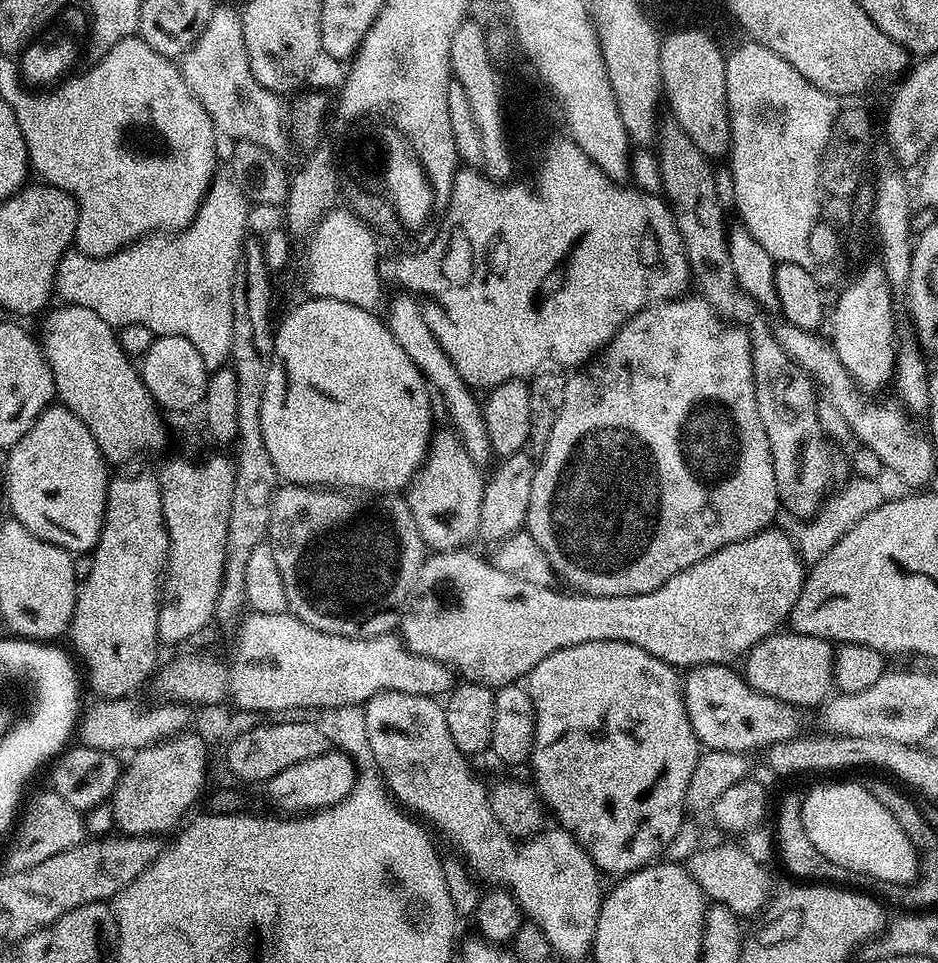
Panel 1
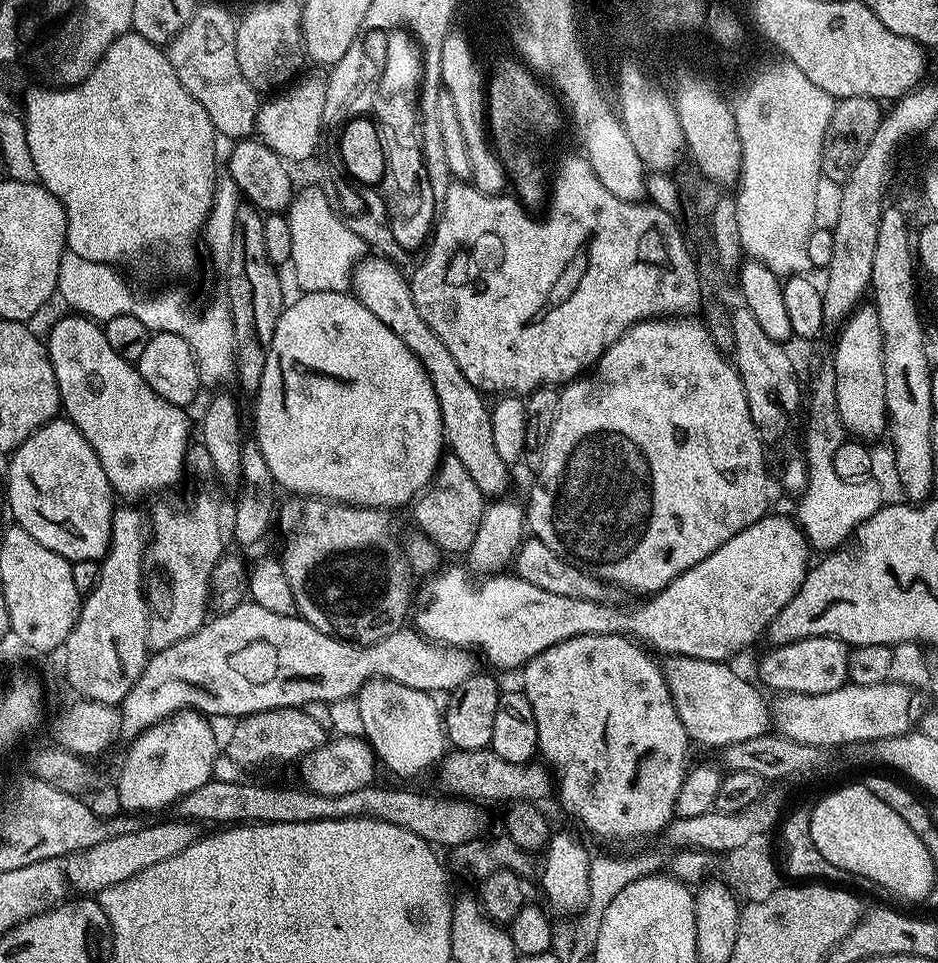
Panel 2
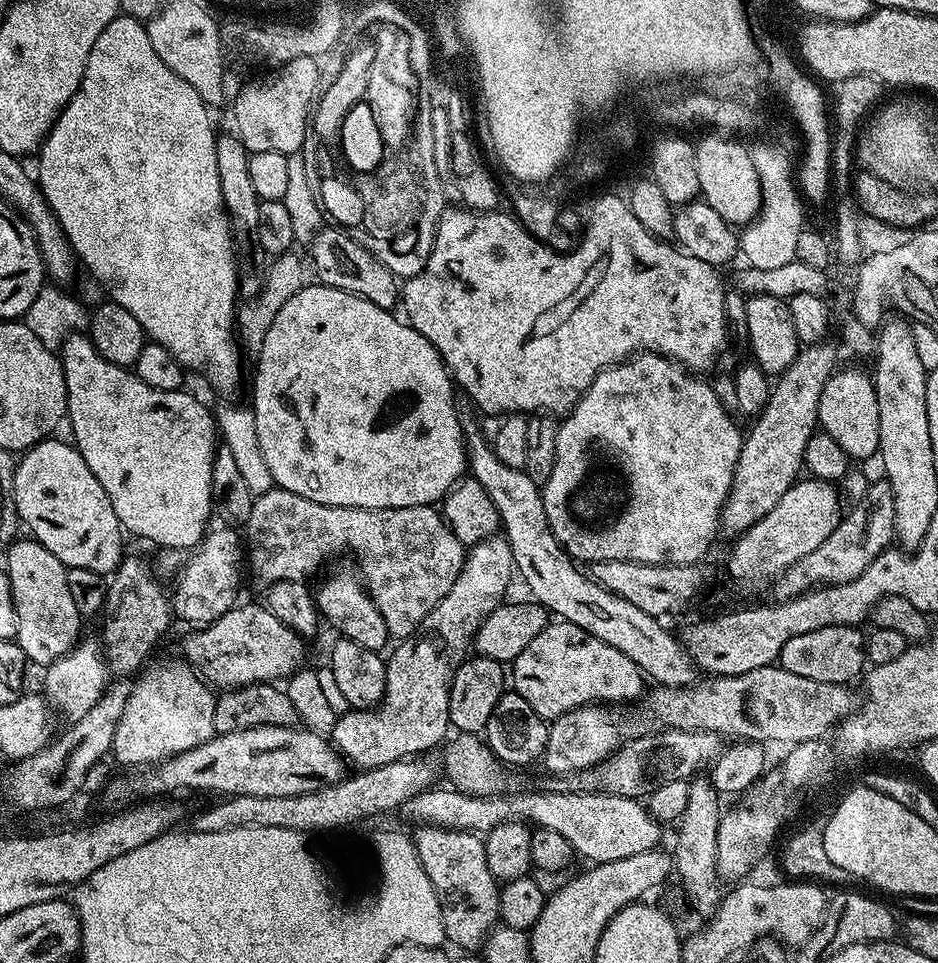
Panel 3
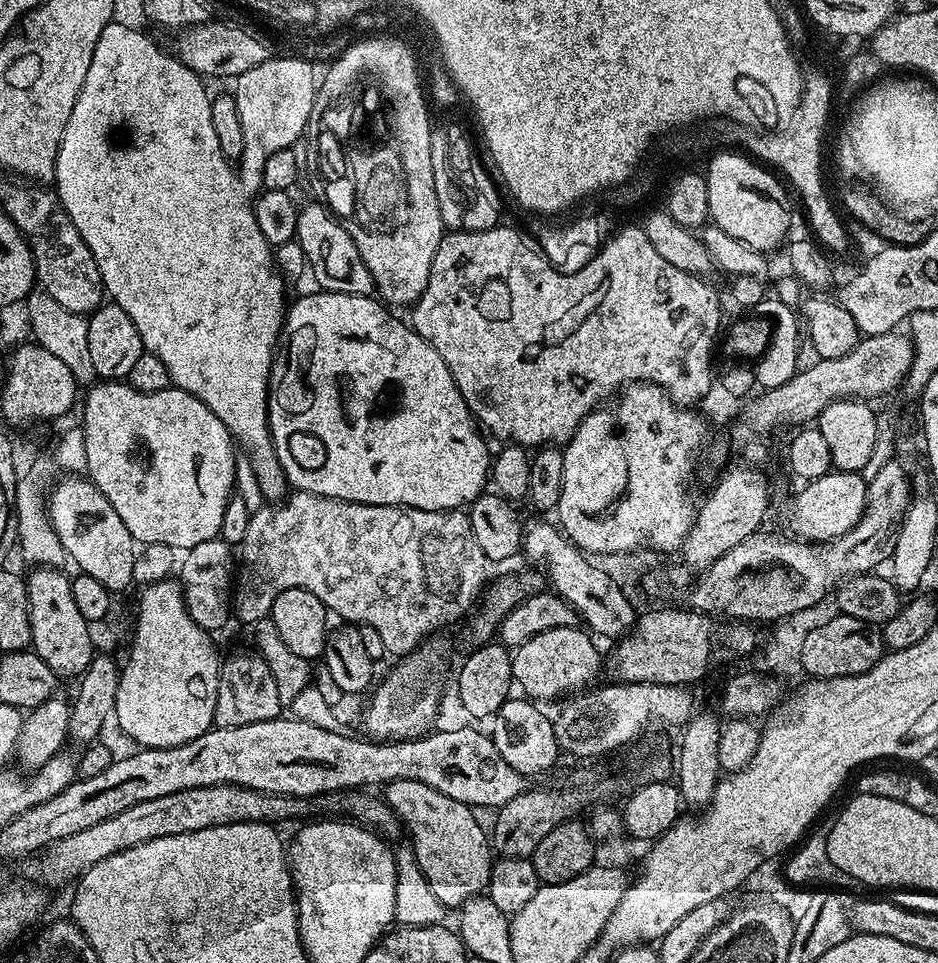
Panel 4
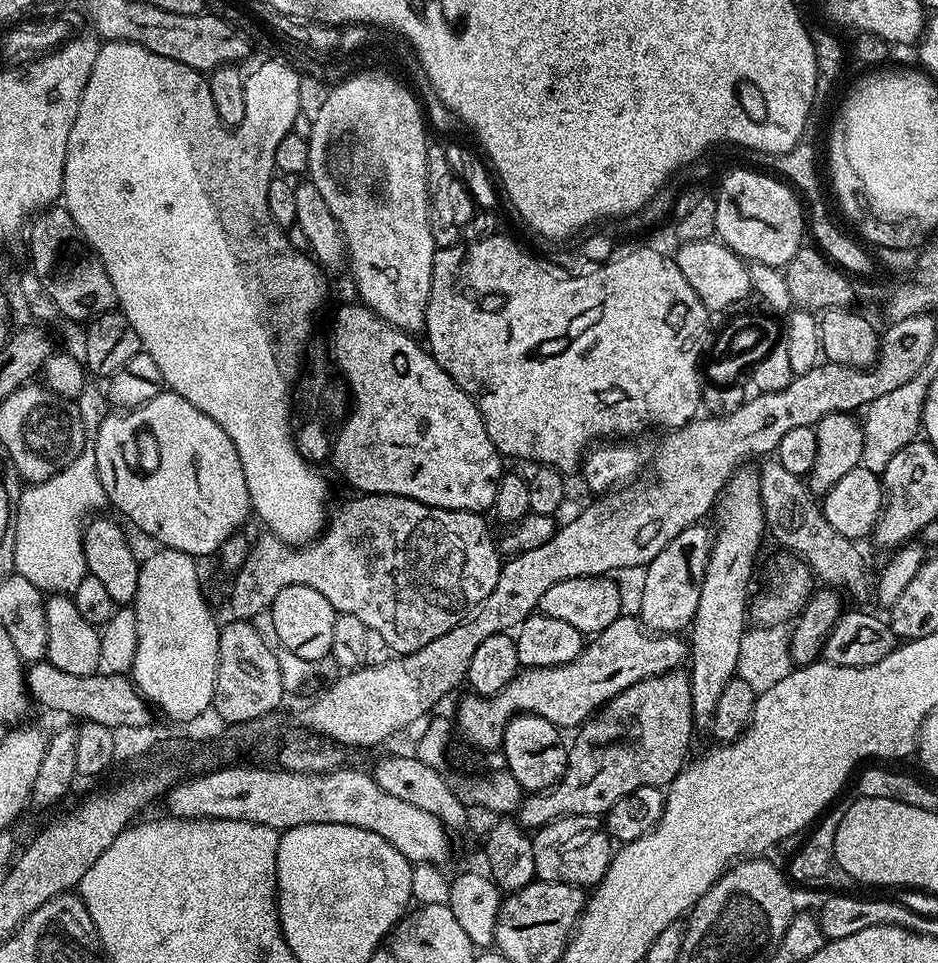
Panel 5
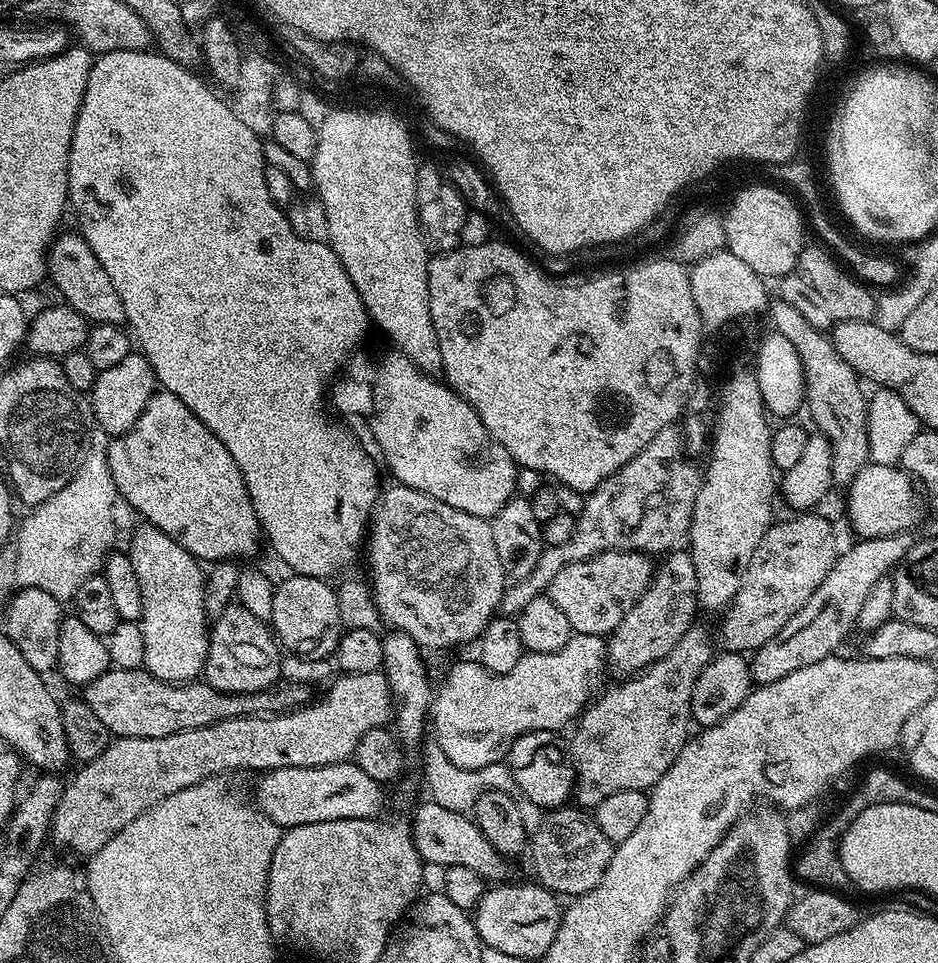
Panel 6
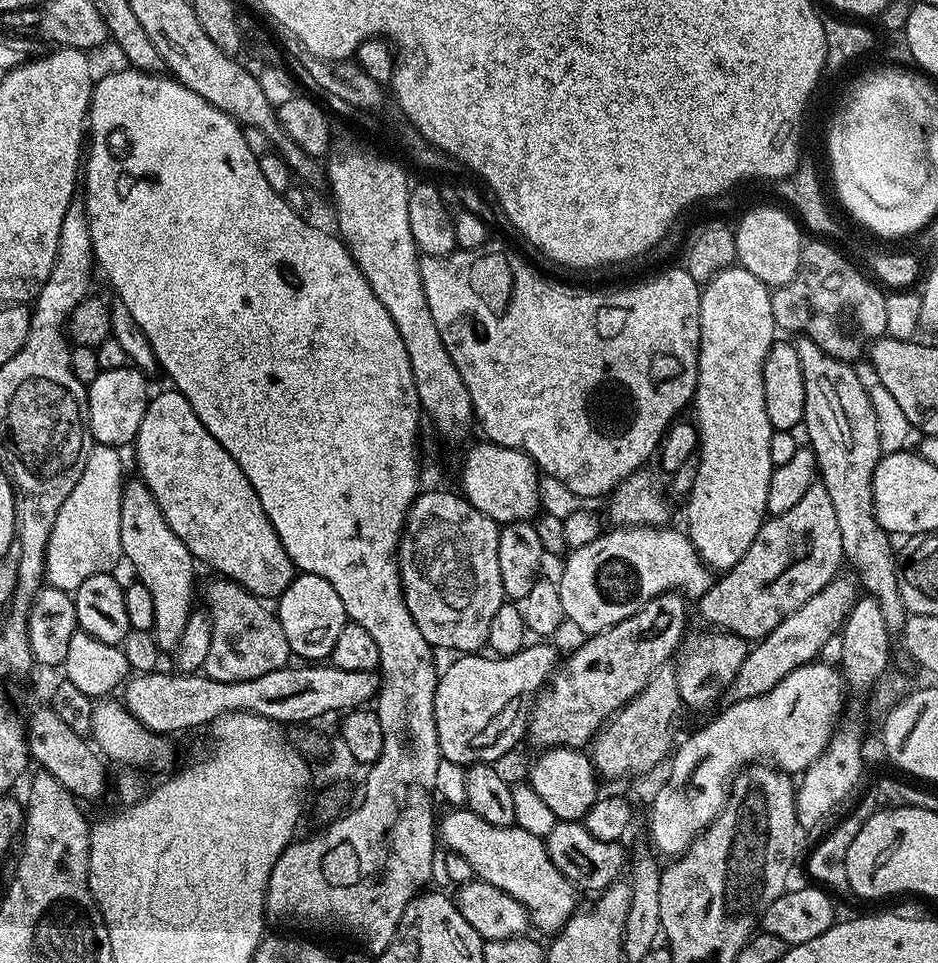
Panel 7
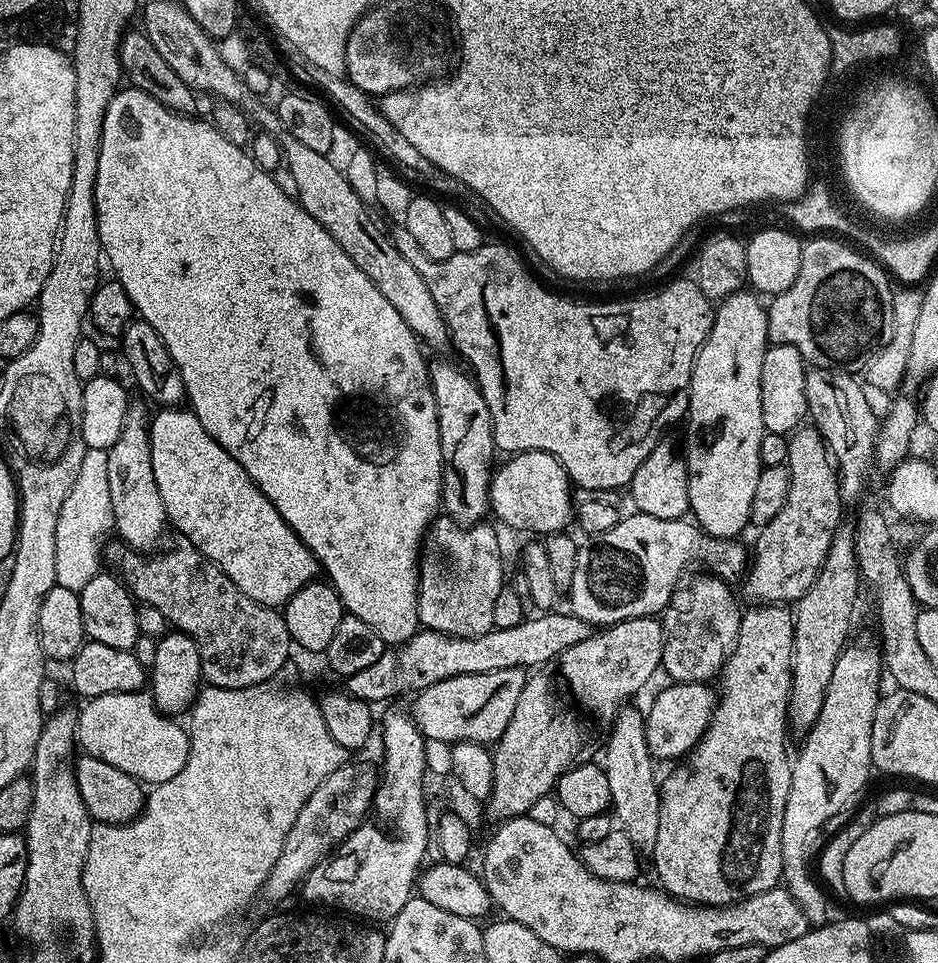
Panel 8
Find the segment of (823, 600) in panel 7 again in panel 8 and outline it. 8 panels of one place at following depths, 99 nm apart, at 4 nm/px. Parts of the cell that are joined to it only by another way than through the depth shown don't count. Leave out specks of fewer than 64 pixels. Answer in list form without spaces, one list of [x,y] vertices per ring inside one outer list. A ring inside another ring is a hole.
[[[668,682],[665,685],[665,688],[653,698],[652,705],[646,708],[644,718],[648,749],[657,761],[676,760],[679,756],[684,758],[691,753],[712,722],[712,715],[718,699],[717,689],[707,683],[678,684]]]

